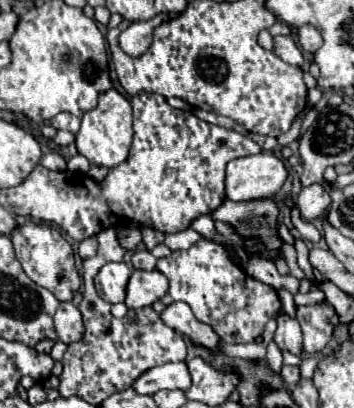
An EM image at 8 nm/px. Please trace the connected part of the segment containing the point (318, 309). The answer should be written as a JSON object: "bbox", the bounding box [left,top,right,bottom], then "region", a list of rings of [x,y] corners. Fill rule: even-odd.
{"bbox":[296,304,334,354],"region":[[[330,304],[296,307],[296,319],[304,332],[304,352],[316,354],[328,344],[334,330],[330,324],[332,314],[334,308]]]}

